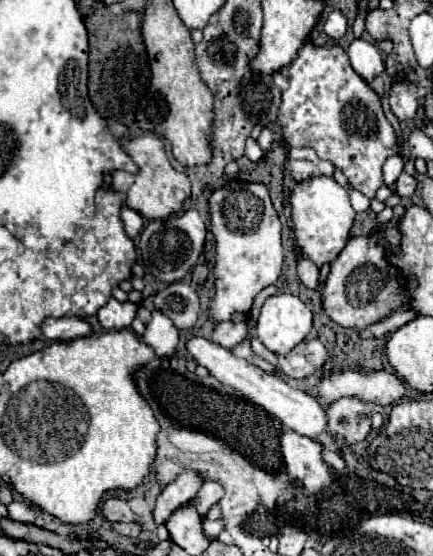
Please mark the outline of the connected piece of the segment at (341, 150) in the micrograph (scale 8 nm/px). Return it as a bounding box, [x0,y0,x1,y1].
[279,44,399,198]

